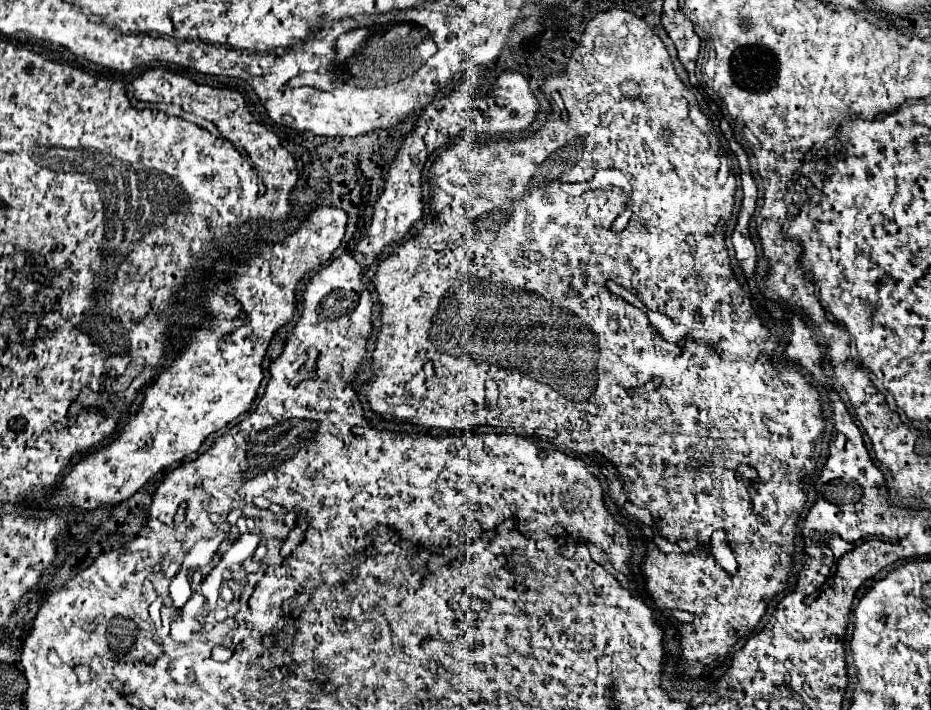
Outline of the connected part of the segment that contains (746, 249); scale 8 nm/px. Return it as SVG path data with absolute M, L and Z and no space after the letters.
M737 222L733 236L731 236L733 248L735 248L735 258L737 258L737 266L743 272L743 276L751 278L755 272L755 246L751 242L749 230L747 230L747 222Z

